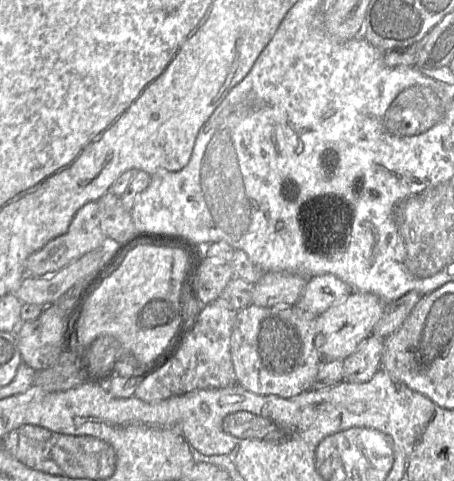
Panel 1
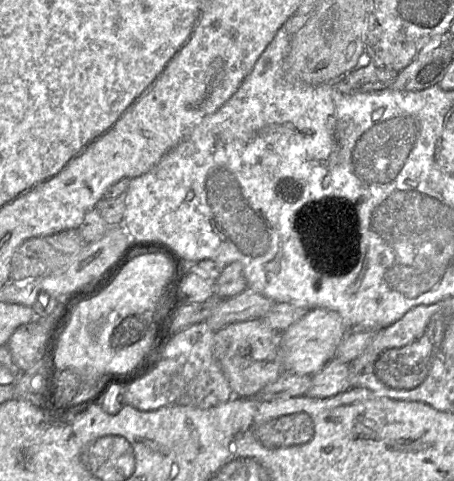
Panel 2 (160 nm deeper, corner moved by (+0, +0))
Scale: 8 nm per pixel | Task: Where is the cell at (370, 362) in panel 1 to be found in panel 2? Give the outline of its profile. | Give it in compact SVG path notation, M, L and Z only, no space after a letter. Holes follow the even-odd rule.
M334 357L312 376L311 385L305 396L329 398L351 388L350 364L335 360Z

